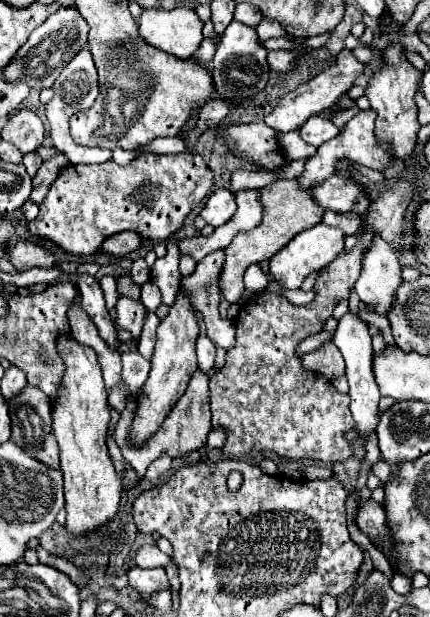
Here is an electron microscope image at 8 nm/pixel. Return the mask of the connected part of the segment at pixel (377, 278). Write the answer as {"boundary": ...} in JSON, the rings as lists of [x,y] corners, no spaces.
{"boundary":[[[372,238],[372,246],[368,248],[354,288],[364,304],[374,304],[376,312],[386,316],[396,288],[402,284],[398,254],[382,238]]]}

